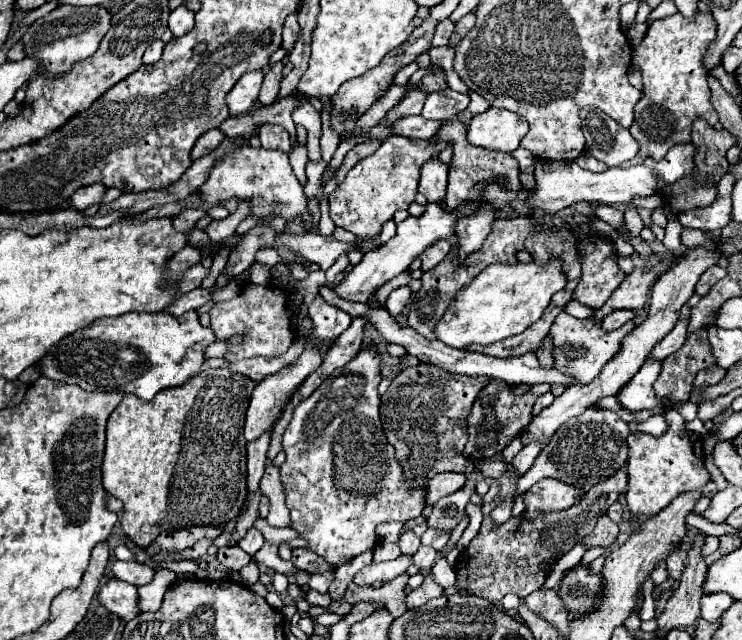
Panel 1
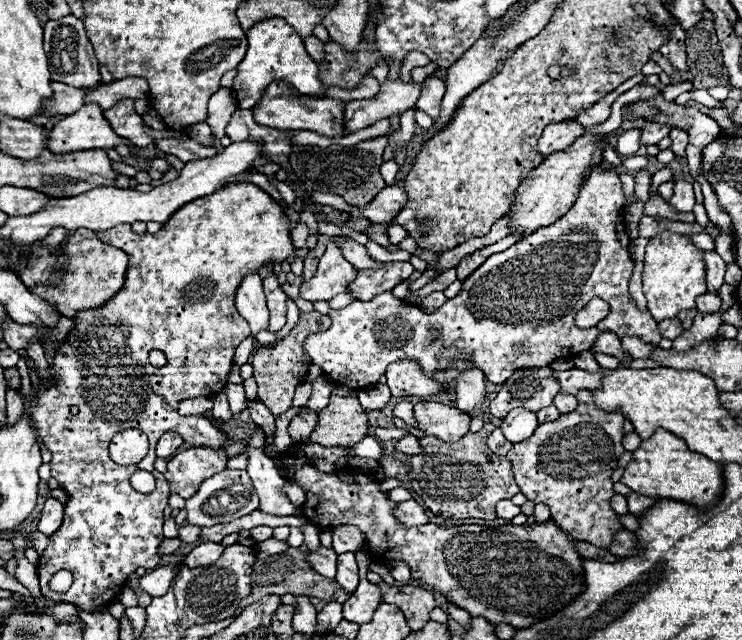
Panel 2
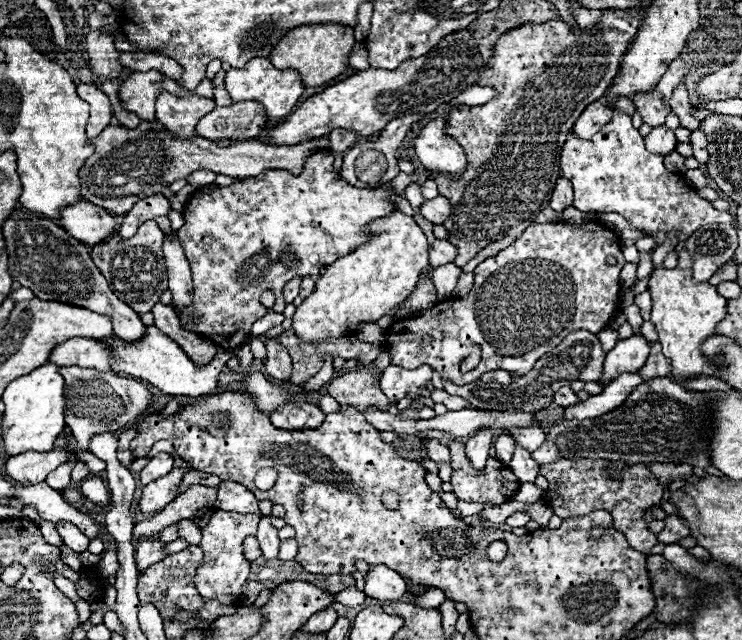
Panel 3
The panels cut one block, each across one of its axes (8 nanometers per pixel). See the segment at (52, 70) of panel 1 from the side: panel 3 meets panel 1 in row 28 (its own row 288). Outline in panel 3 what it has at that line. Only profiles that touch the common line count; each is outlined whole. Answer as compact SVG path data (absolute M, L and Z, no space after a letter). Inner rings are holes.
M14 210L4 222L4 240L8 252L8 270L12 278L24 288L30 288L36 298L82 306L96 314L104 314L112 320L114 334L120 340L134 342L140 338L140 334L144 334L146 326L140 322L140 316L112 294L106 278L90 260L88 248L76 238L68 236L60 226L54 224L54 220L30 210Z

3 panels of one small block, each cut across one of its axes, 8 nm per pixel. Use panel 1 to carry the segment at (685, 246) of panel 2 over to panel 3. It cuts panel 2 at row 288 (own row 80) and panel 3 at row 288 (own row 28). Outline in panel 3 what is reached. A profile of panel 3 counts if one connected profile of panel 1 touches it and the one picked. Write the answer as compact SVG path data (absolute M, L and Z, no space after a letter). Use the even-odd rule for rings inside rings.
M688 250L678 254L676 268L656 268L648 280L648 290L652 294L652 318L650 322L656 326L660 336L662 352L672 362L672 376L676 378L690 378L698 374L718 376L718 372L706 364L704 354L700 352L702 342L708 336L714 336L714 328L726 316L726 298L720 298L716 286L708 282L694 282L692 280L692 256Z

